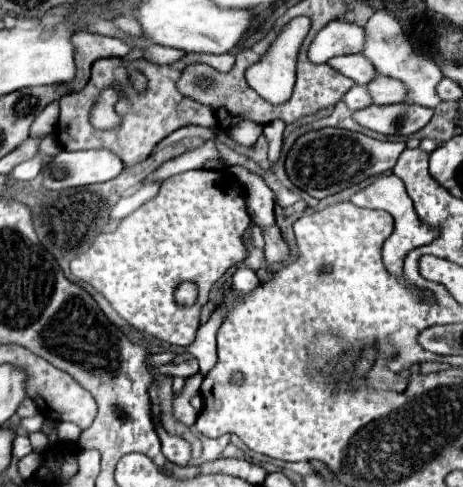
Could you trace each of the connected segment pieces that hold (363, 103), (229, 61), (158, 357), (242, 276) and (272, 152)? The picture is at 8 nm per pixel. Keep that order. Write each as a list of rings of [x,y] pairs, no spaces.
[[[352,86],[352,88],[344,94],[342,102],[344,102],[352,112],[354,112],[354,110],[360,110],[360,108],[366,108],[366,106],[372,104],[370,94],[368,94],[368,90],[366,90],[364,86]]]
[[[198,54],[198,62],[208,64],[220,72],[228,72],[234,66],[234,58],[232,54]]]
[[[164,352],[161,354],[150,354],[148,356],[148,364],[151,366],[160,366],[167,363],[170,363],[177,356],[177,353],[173,352]]]
[[[238,268],[236,270],[236,274],[234,274],[234,280],[232,280],[232,290],[236,292],[236,294],[248,294],[250,290],[254,290],[256,286],[258,286],[258,276],[256,276],[256,272],[254,270],[250,270],[250,268]]]
[[[276,119],[263,128],[263,134],[269,141],[268,158],[271,163],[276,162],[279,158],[285,126],[282,120]]]

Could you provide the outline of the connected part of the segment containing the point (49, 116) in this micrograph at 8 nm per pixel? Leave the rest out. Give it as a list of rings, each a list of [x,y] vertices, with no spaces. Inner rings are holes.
[[[52,102],[50,106],[46,106],[44,112],[38,116],[38,120],[34,120],[30,136],[48,136],[48,134],[54,134],[54,128],[56,128],[56,122],[58,122],[58,114],[60,114],[58,102]]]

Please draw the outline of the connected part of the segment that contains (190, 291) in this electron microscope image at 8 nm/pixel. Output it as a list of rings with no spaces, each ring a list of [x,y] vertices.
[[[180,284],[176,290],[176,302],[182,306],[190,306],[196,298],[196,286],[194,284]]]

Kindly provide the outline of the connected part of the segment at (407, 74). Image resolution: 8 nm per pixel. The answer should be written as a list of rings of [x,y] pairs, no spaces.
[[[378,10],[366,22],[364,30],[366,30],[366,44],[362,48],[362,54],[374,64],[376,72],[404,82],[406,90],[408,90],[408,96],[406,96],[408,102],[414,102],[414,104],[420,104],[426,108],[436,108],[442,102],[436,94],[436,84],[438,84],[438,80],[442,80],[442,72],[432,60],[426,60],[424,56],[414,52],[414,48],[406,40],[406,34],[402,32],[398,20],[394,16],[390,16],[388,12]]]

